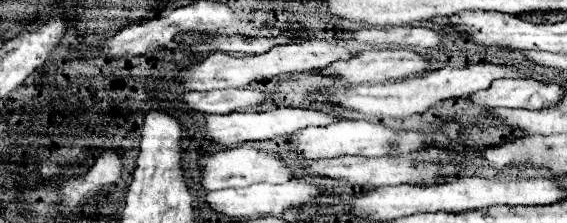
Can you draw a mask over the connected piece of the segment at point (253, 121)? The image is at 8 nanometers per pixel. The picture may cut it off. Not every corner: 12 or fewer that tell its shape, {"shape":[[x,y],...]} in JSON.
{"shape":[[314,109],[208,115],[204,139],[240,143],[286,139],[338,121]]}

